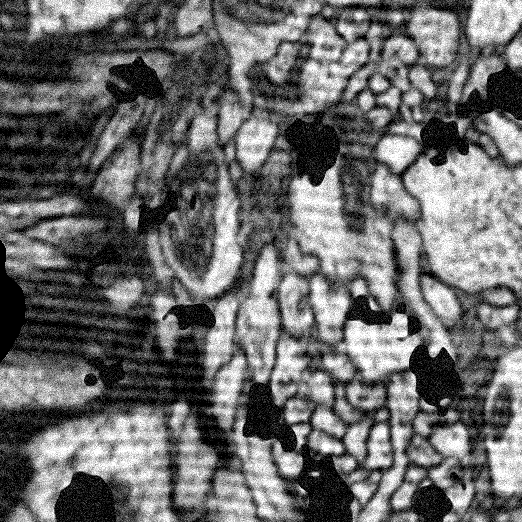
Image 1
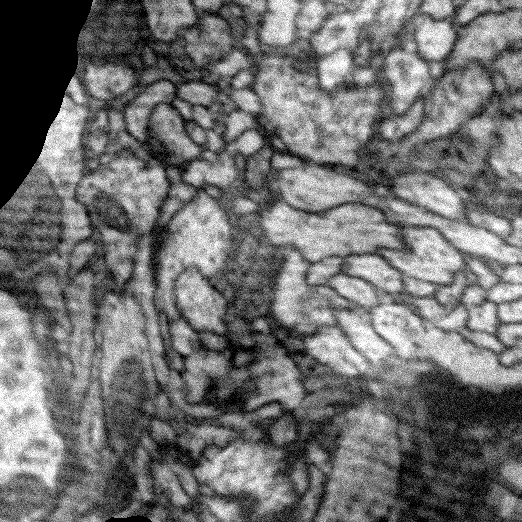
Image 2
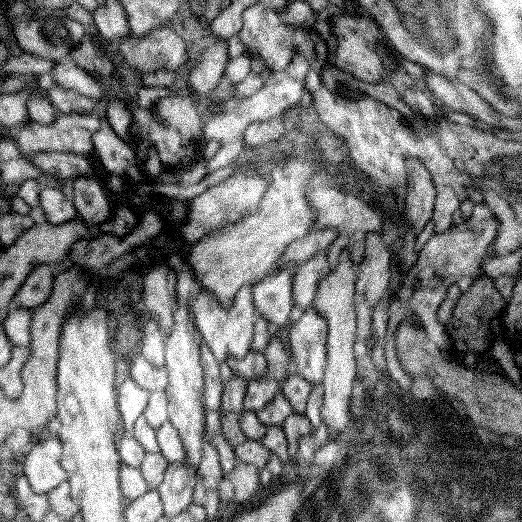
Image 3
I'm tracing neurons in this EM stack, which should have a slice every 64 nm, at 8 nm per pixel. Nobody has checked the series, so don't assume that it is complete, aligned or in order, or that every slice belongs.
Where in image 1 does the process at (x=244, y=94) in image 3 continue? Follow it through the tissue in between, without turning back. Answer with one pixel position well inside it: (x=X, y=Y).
(x=380, y=118)

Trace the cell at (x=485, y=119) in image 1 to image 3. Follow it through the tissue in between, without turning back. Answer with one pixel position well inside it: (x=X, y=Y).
(x=67, y=75)

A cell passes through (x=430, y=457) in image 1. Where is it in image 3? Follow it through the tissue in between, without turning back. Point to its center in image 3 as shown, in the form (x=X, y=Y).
(x=155, y=412)

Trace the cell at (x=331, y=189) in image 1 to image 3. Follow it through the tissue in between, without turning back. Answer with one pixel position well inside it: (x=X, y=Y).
(x=235, y=257)

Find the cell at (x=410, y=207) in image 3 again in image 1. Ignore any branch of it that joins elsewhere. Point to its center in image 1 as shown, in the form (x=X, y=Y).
(x=255, y=138)

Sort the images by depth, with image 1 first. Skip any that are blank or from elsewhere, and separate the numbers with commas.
1, 2, 3

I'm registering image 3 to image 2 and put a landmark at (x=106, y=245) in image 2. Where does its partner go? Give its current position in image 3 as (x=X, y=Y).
(x=417, y=86)

